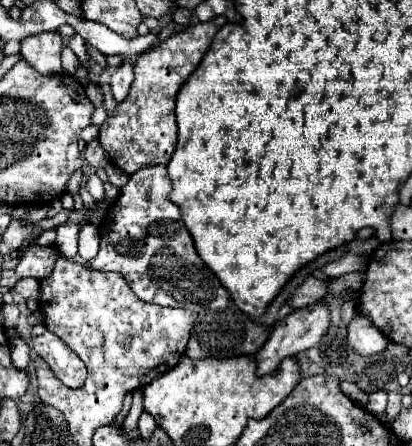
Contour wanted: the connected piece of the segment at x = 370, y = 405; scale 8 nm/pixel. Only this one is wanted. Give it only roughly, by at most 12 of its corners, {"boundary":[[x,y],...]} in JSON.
{"boundary":[[373,392],[365,410],[381,418],[387,406],[387,394]]}

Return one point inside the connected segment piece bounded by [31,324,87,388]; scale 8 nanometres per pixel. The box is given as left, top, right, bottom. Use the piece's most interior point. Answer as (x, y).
(66, 364)

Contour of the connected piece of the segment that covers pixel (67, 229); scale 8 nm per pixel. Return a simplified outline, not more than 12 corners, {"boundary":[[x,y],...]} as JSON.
{"boundary":[[73,210],[71,218],[55,230],[59,252],[65,258],[77,254],[79,220],[87,218]]}

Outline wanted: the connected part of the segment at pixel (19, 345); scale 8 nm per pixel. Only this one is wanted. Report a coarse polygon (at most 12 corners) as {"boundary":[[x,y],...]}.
{"boundary":[[19,334],[11,340],[17,368],[29,366],[29,346]]}

